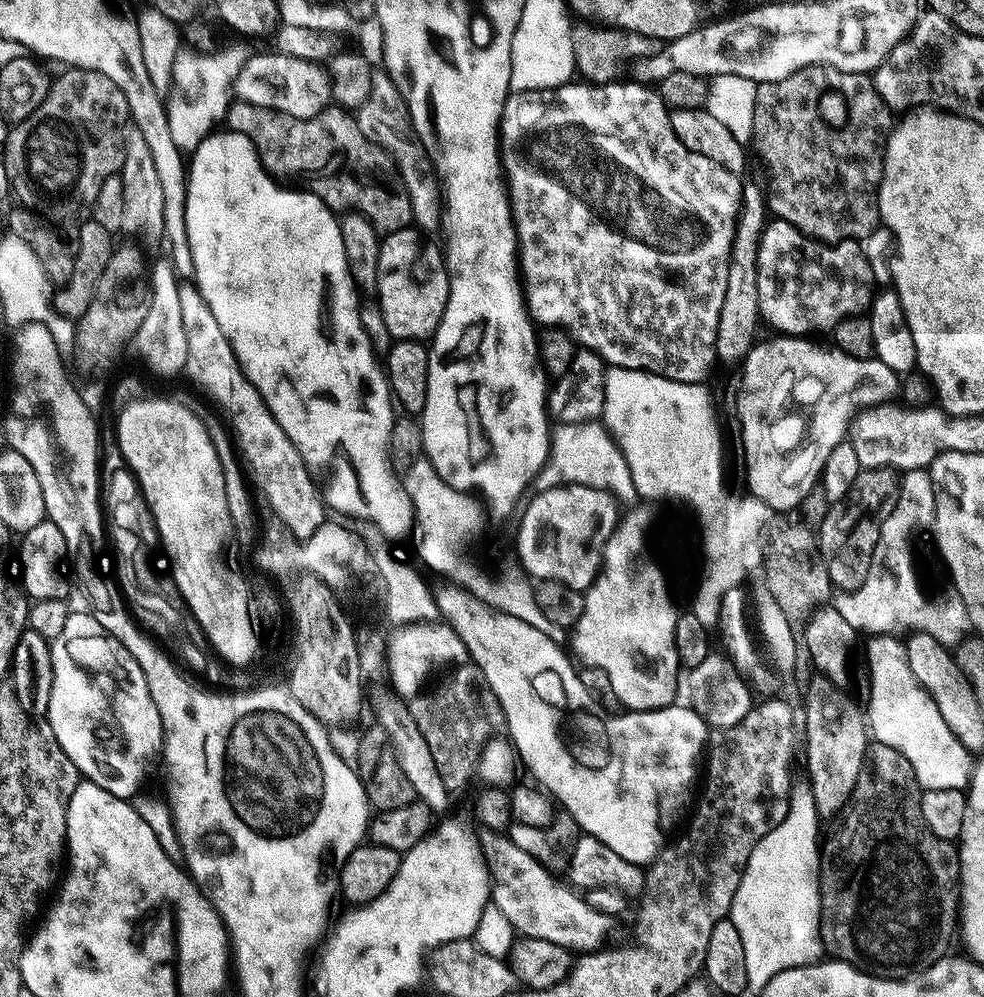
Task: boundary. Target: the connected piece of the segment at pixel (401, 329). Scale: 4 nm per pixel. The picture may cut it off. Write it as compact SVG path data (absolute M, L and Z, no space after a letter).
M415 226L389 232L380 241L376 269L378 282L374 296L380 299L378 306L393 341L427 341L438 330L448 301L448 265L441 245L425 238Z

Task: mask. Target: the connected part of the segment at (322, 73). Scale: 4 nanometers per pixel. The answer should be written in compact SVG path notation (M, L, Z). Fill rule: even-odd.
M279 50L264 52L261 56L251 55L236 77L234 92L235 95L237 92L240 95L237 97L247 104L262 106L270 110L278 110L282 114L290 114L294 118L314 118L323 108L329 107L334 100L332 77L326 71L323 63L287 56L287 54Z

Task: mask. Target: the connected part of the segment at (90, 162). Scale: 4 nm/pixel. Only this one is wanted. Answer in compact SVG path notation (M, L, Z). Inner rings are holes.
M69 67L60 77L53 79L48 85L48 93L46 98L42 98L42 106L38 106L38 110L34 110L34 114L30 114L30 118L26 118L21 124L11 125L7 140L3 141L4 160L2 166L8 175L8 186L13 197L17 196L19 203L27 208L29 212L35 212L41 220L47 222L53 229L59 230L61 233L72 234L79 233L81 226L86 223L92 214L94 206L94 198L98 198L98 190L102 190L102 182L106 182L106 178L117 175L119 173L122 162L124 161L124 141L126 139L126 131L124 127L129 127L130 113L128 110L128 99L126 94L113 82L110 78L106 78L106 74L98 74L94 70L86 70L85 68Z

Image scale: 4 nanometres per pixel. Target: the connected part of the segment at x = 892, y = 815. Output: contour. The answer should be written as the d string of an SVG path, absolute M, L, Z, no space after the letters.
M875 742L869 743L864 761L862 762L862 770L858 770L858 782L854 782L854 790L850 794L848 803L839 817L836 829L832 832L832 837L823 843L823 850L820 853L820 937L824 943L825 953L829 957L841 960L847 964L854 965L859 968L861 972L868 972L872 976L881 976L884 980L903 980L905 976L915 976L918 972L924 972L930 966L934 966L934 962L938 962L946 955L949 955L950 948L948 943L951 942L952 936L954 940L954 933L958 928L958 905L960 902L960 854L957 845L950 840L943 840L938 838L938 834L934 834L934 830L930 830L930 826L926 826L926 818L922 818L922 802L920 801L922 789L920 783L916 781L914 774L914 766L910 766L910 762L906 762L906 758L902 758L902 754L898 754L898 750L894 750L894 746L886 746L885 744L878 744Z

